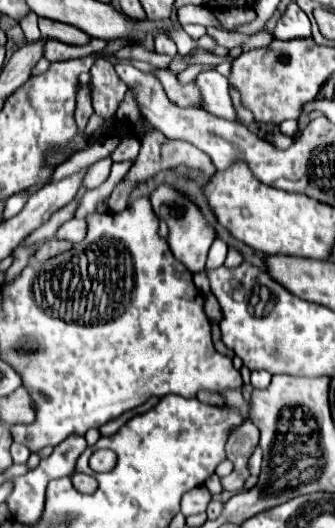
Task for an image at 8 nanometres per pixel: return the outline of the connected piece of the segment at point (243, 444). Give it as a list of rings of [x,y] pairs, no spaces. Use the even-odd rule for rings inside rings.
[[[248,419],[244,421],[244,425],[232,430],[225,451],[227,459],[231,459],[234,464],[234,471],[228,477],[220,479],[224,491],[240,491],[244,487],[244,481],[250,477],[248,459],[256,449],[256,445],[258,445],[258,429]]]

